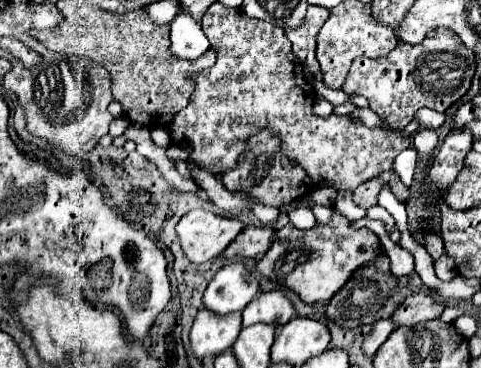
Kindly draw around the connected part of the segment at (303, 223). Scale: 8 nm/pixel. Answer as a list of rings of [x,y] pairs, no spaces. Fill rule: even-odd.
[[[291,207],[291,209],[289,209],[289,219],[291,219],[291,223],[293,223],[297,229],[311,229],[311,227],[315,227],[315,223],[317,223],[313,211],[307,209],[307,207]]]

